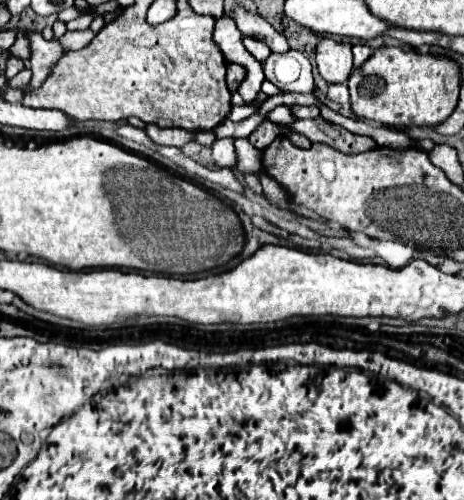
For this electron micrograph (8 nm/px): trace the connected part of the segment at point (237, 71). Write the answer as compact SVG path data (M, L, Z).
M227 65L227 87L231 93L235 93L235 89L239 87L239 83L245 79L245 69L239 65Z

